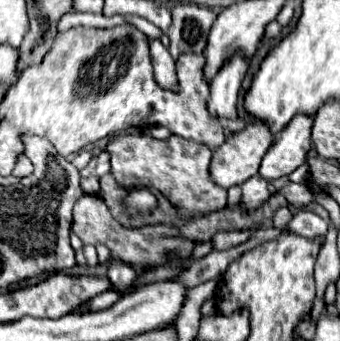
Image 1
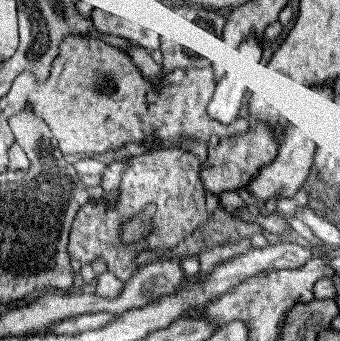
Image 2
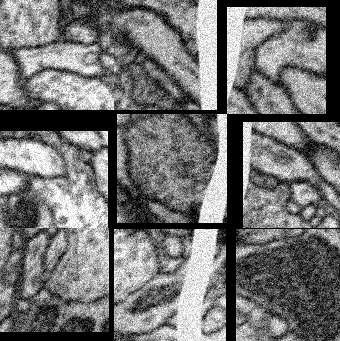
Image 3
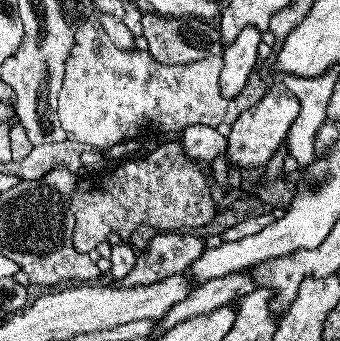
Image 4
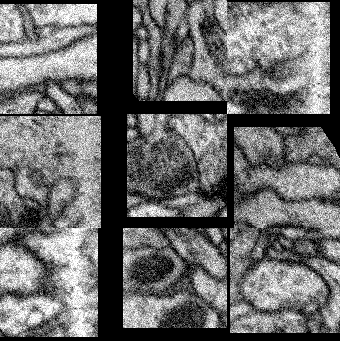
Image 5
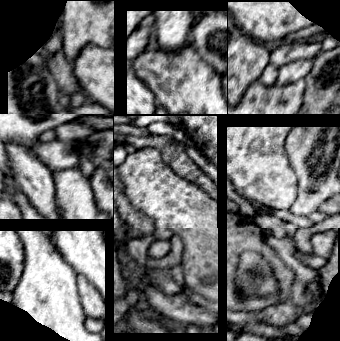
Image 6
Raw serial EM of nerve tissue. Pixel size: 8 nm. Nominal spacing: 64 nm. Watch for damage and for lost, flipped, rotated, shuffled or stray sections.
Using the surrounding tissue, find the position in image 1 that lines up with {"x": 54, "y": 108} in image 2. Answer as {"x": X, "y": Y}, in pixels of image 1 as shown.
{"x": 55, "y": 110}

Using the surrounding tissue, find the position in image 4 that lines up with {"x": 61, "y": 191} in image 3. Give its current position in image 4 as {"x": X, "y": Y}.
{"x": 204, "y": 83}

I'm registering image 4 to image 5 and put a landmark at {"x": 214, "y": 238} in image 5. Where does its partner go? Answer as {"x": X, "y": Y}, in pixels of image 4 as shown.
{"x": 263, "y": 52}

